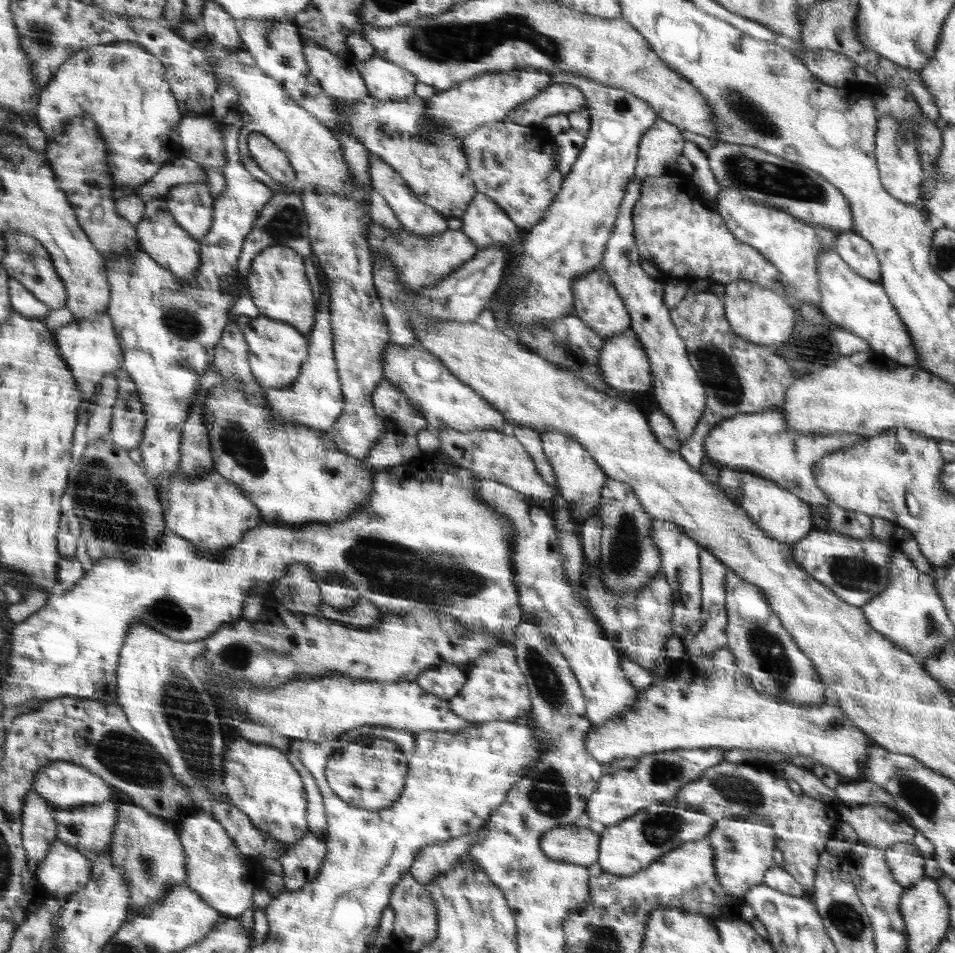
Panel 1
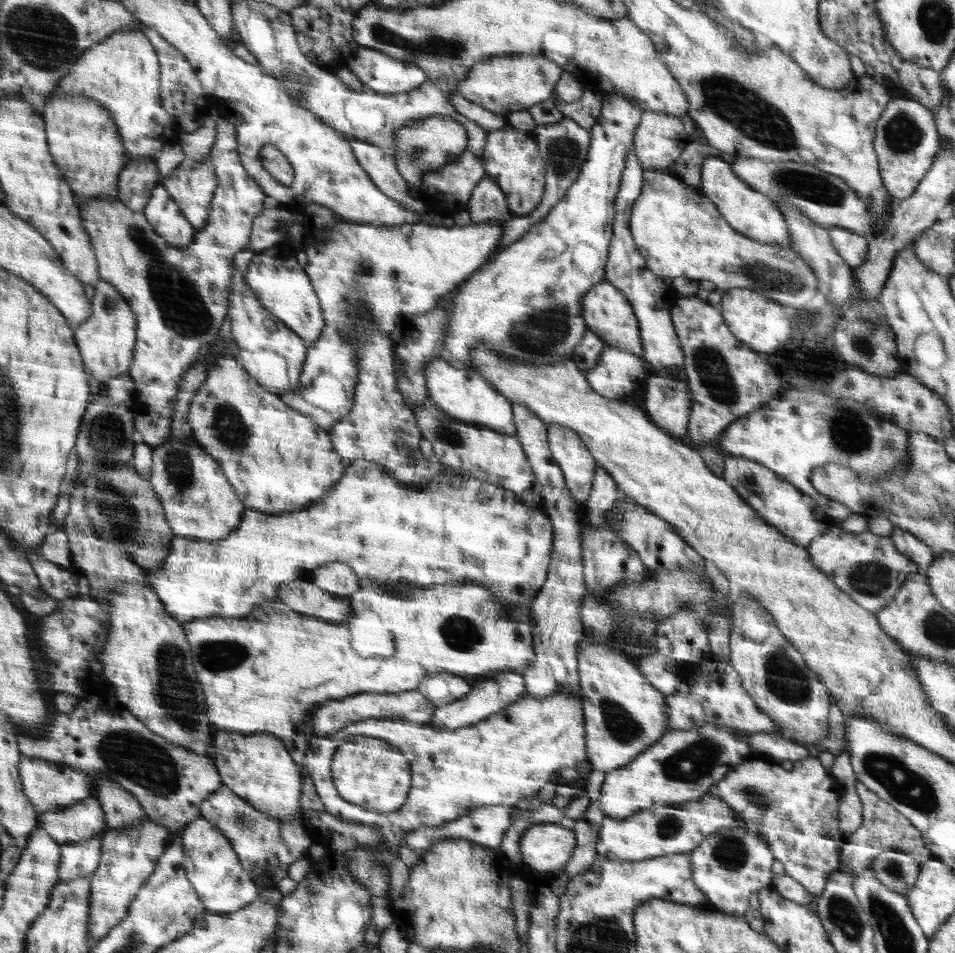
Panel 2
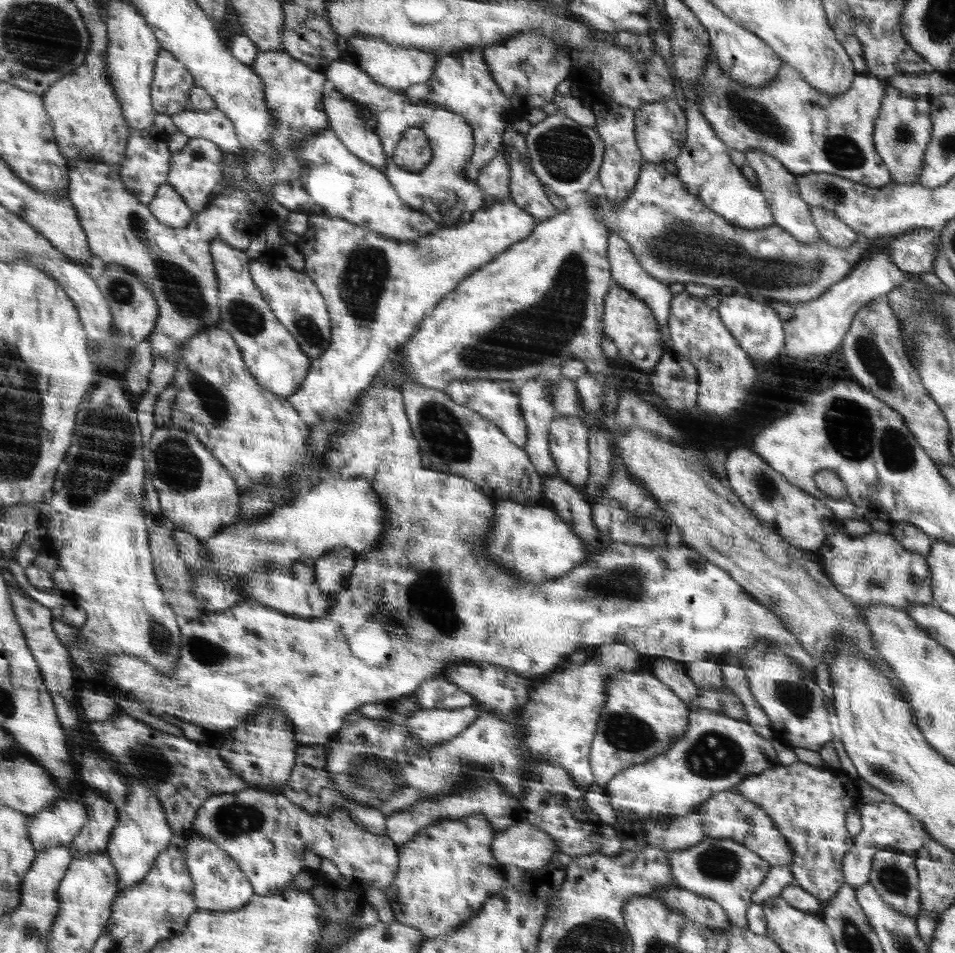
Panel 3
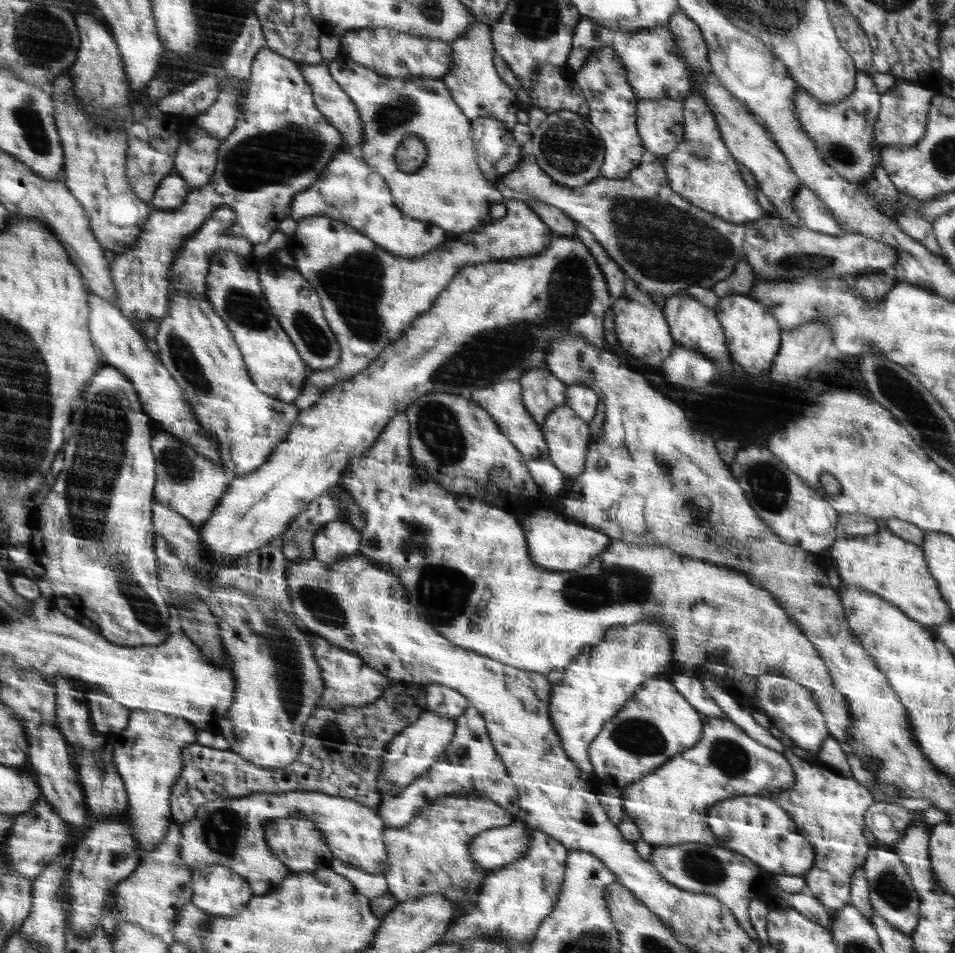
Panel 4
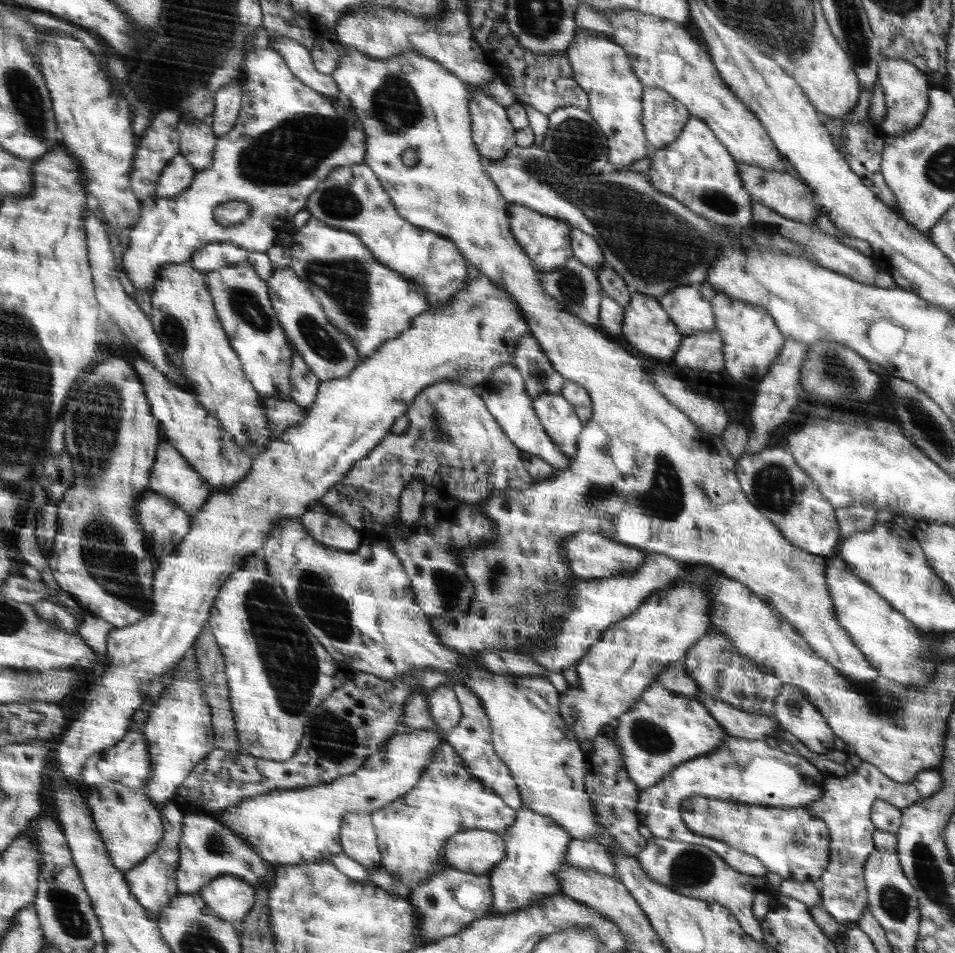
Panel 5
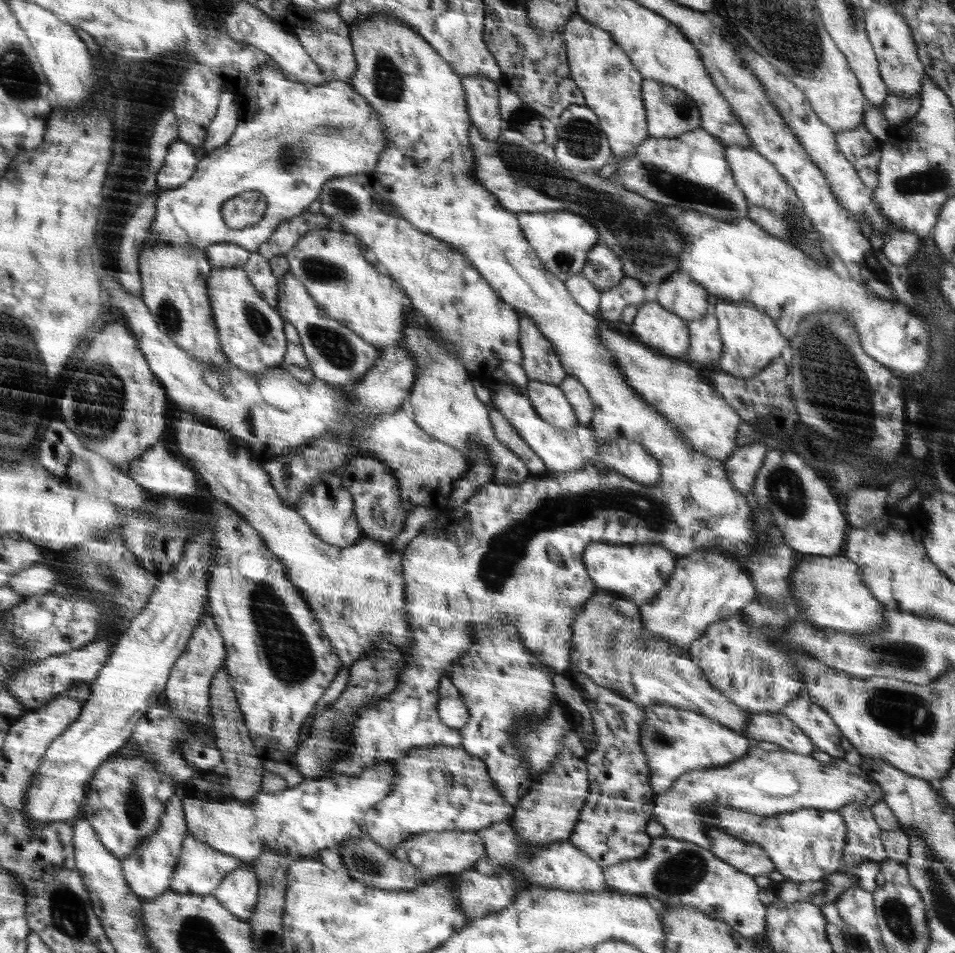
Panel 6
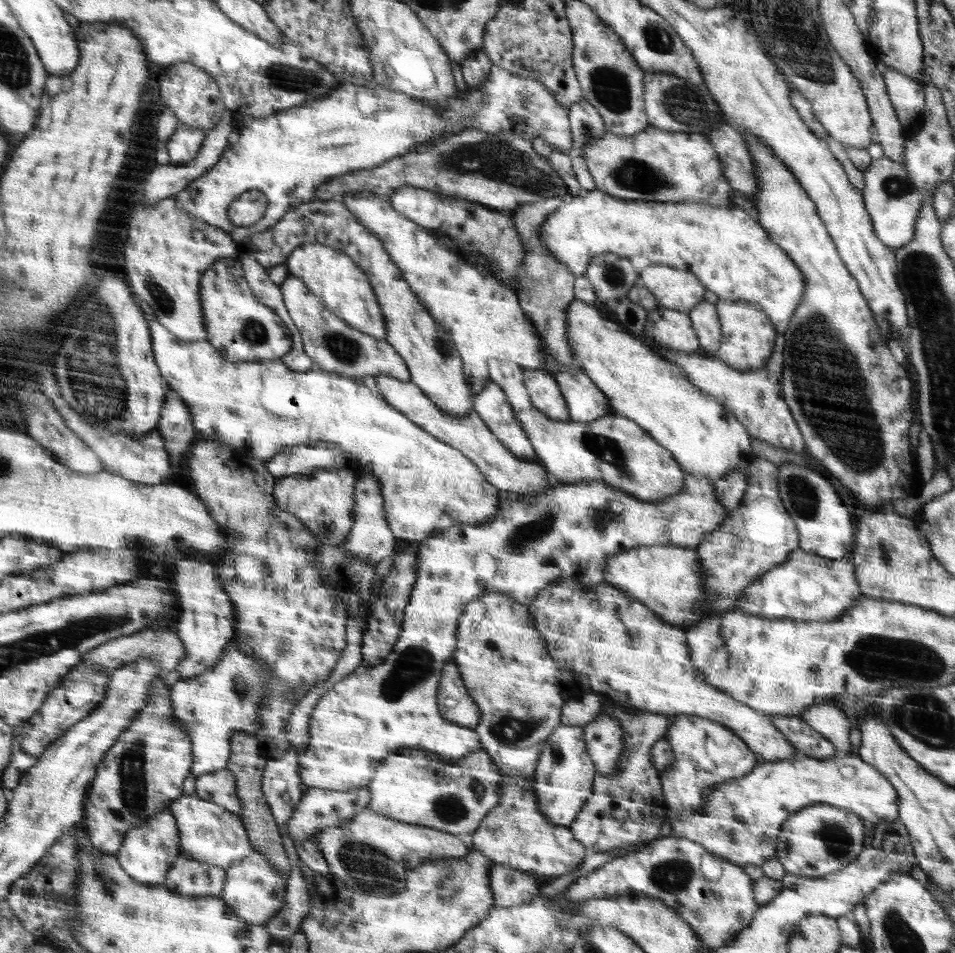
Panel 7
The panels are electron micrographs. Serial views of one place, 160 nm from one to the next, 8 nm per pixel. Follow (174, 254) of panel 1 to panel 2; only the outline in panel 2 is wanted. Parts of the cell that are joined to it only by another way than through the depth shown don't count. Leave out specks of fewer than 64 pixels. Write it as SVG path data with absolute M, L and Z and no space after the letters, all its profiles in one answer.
M162 183L152 191L152 196L143 211L147 221L154 226L172 246L186 248L195 238L195 227L184 216L179 204Z

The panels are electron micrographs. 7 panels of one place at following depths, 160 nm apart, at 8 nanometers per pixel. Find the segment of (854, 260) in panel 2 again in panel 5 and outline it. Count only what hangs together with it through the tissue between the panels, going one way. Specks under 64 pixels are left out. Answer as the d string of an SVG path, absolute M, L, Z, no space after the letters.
M739 162L739 173L743 177L744 186L747 187L755 202L794 221L808 225L816 223L815 220L817 220L819 215L816 200L812 198L811 190L800 179L786 171L764 170L745 162Z

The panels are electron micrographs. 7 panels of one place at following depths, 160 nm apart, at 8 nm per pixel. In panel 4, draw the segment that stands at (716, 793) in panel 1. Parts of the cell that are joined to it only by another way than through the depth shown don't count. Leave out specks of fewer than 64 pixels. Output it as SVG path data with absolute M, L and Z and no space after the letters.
M784 746L783 754L788 759L792 771L794 771L794 777L796 778L794 789L772 793L768 797L779 803L779 806L784 807L790 813L791 818L795 819L796 824L799 824L804 837L807 837L814 843L816 850L814 868L803 874L806 881L806 892L816 897L833 912L839 911L850 904L852 878L854 878L854 874L858 872L859 868L864 866L867 854L870 852L867 838L863 833L864 830L867 830L864 816L866 810L872 804L875 804L875 801L872 798L872 794L868 792L868 788L862 786L862 784L856 784L853 776L844 778L844 776L836 776L832 772L826 772L826 768L822 766L820 768L816 768L816 764L810 766L808 762L800 760L800 756L794 754L790 746Z

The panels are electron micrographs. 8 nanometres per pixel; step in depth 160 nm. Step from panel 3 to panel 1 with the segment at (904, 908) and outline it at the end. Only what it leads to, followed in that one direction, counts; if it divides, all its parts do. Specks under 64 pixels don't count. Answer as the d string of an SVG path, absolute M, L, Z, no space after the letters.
M897 842L884 856L893 877L903 887L918 885L926 876L926 860L912 842Z

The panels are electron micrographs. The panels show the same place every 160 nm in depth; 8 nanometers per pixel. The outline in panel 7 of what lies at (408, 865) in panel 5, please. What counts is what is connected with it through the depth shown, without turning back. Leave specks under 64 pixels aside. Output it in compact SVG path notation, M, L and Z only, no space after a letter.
M405 746L388 756L376 769L375 777L368 785L371 790L371 802L367 807L376 811L376 814L383 814L410 825L428 826L450 834L472 834L479 829L484 817L499 805L502 797L499 793L499 789L502 788L501 779L494 759L483 748L458 761L450 761L436 753Z

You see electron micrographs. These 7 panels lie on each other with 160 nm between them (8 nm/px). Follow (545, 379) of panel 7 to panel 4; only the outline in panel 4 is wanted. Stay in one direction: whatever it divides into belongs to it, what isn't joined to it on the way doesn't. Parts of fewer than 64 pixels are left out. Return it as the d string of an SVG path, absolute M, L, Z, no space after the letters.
M564 404L548 413L542 431L550 451L549 459L564 474L580 474L586 465L587 449L592 440L589 423Z

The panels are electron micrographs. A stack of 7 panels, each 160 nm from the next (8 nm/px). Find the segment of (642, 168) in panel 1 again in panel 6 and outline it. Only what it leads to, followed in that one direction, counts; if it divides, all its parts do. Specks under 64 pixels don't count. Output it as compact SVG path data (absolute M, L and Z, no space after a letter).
M644 79L642 93L650 136L672 139L701 129L699 104L679 88Z

